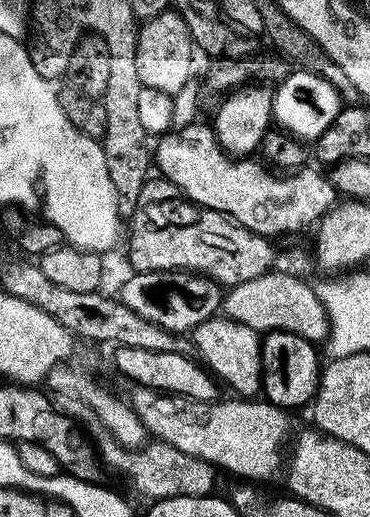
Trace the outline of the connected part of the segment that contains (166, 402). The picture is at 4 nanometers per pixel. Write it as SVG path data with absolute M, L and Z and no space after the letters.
M133 384L130 387L129 408L142 421L147 434L156 436L159 442L170 445L178 452L190 455L207 462L219 470L226 469L234 475L262 481L272 478L278 471L282 457L280 447L283 445L289 431L291 417L287 410L279 408L264 399L215 399L212 401L191 400L190 397L178 394L161 393L156 389Z

